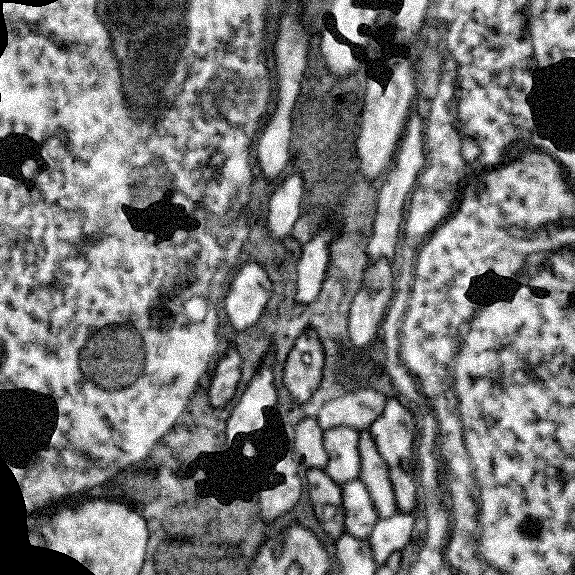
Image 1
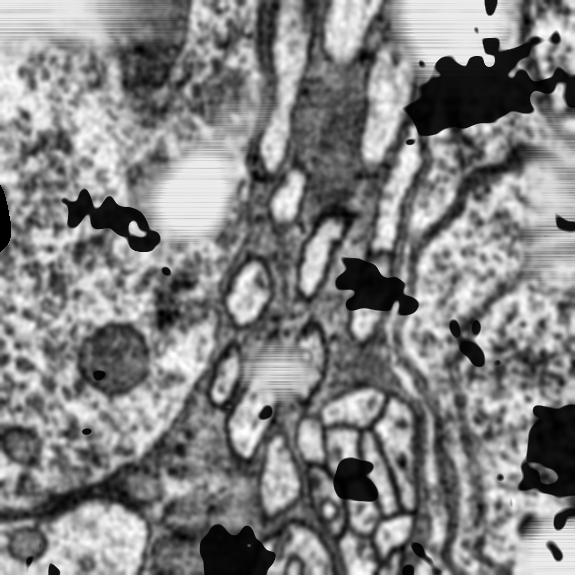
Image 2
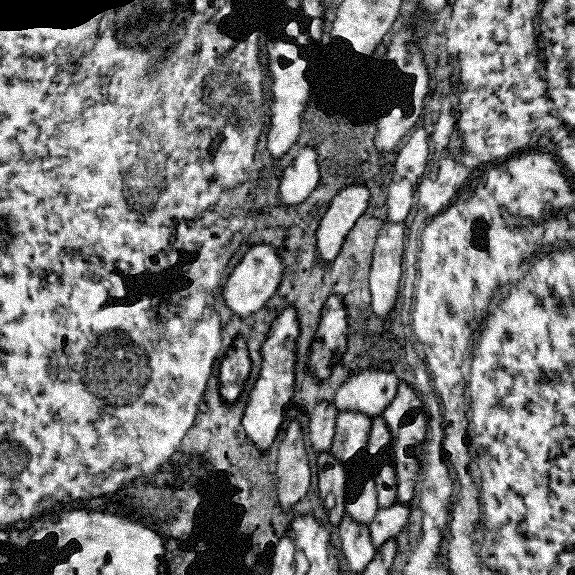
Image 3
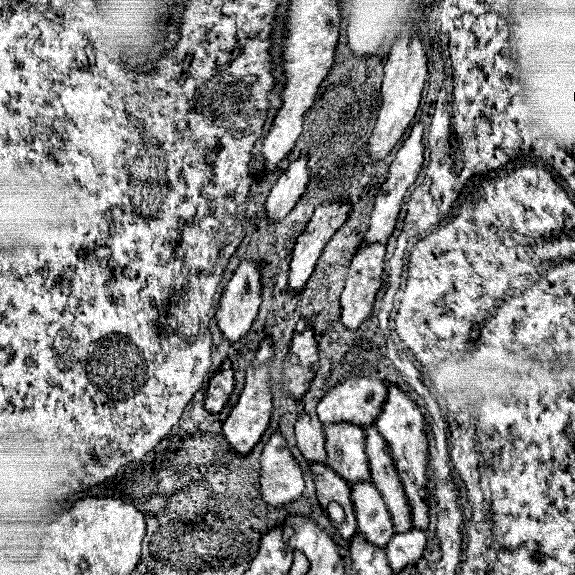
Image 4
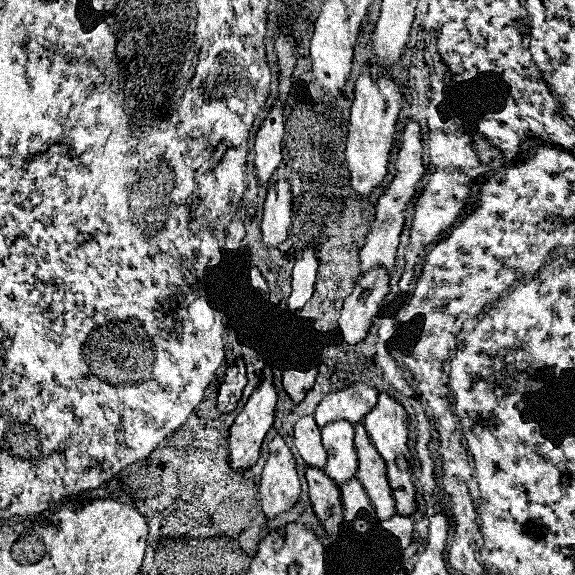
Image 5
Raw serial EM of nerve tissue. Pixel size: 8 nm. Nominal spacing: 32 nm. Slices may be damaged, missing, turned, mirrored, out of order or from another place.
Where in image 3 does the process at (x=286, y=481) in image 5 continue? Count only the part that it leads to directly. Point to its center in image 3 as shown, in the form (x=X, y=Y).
(x=293, y=476)

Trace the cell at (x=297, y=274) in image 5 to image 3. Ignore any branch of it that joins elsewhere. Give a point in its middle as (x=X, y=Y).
(x=350, y=205)

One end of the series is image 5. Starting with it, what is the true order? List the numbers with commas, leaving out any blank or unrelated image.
5, 1, 2, 4, 3

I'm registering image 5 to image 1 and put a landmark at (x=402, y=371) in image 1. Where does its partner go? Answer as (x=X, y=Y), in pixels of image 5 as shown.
(x=395, y=362)

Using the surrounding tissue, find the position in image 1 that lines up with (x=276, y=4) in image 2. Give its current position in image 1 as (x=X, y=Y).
(x=276, y=4)

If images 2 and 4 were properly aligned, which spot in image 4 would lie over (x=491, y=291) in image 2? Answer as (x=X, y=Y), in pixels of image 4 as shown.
(x=499, y=292)

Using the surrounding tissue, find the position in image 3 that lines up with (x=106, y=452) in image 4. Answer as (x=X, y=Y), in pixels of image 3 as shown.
(x=104, y=463)

